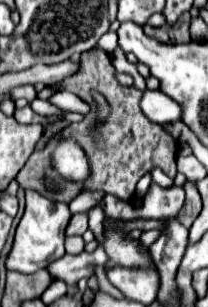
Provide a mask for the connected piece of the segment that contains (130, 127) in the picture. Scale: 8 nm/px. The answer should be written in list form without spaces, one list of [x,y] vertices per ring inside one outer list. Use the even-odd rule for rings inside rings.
[[[102,49],[82,53],[80,65],[82,65],[80,71],[74,73],[72,77],[64,79],[62,83],[58,83],[58,87],[76,93],[80,99],[84,99],[92,107],[92,111],[90,111],[90,115],[84,117],[82,123],[72,123],[68,129],[60,131],[60,137],[74,137],[82,145],[82,149],[86,151],[86,155],[92,163],[92,177],[86,179],[85,182],[65,182],[65,189],[64,185],[58,185],[58,189],[46,187],[44,179],[56,181],[55,175],[58,174],[50,163],[50,147],[52,147],[52,143],[50,143],[44,151],[30,155],[30,159],[26,161],[26,165],[22,167],[22,171],[16,177],[20,187],[34,189],[48,199],[64,201],[67,204],[80,193],[96,191],[96,189],[102,189],[104,193],[110,193],[110,195],[114,195],[122,201],[130,201],[132,195],[134,195],[138,179],[144,173],[148,173],[152,167],[160,167],[168,177],[174,177],[176,175],[176,141],[174,141],[172,135],[168,135],[162,129],[162,125],[152,123],[140,111],[138,103],[140,103],[140,97],[142,97],[142,91],[138,91],[136,87],[122,87],[116,81],[114,65],[110,63],[108,53],[104,53]],[[94,91],[104,95],[108,105],[110,105],[110,115],[106,119],[106,127],[104,127],[104,123],[100,123],[102,127],[94,127],[94,125],[98,125],[96,123],[96,117],[98,117],[96,103],[92,99]],[[94,129],[100,133],[100,141],[94,141],[94,137],[90,137]]]

